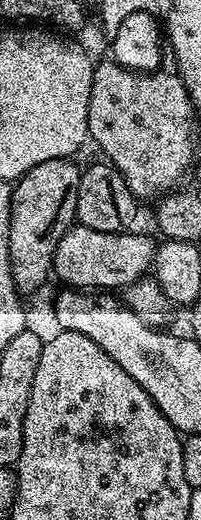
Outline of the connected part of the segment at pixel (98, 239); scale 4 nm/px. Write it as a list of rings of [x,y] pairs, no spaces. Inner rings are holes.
[[[73,225],[57,241],[53,257],[53,275],[71,289],[126,289],[152,270],[155,262],[156,240],[132,233],[101,233],[82,225]]]

